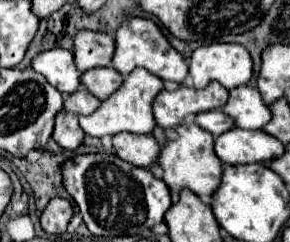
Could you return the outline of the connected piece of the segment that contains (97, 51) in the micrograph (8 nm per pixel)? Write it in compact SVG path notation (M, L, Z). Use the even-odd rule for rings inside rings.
M81 29L75 35L75 65L83 73L93 67L107 67L111 65L111 53L115 51L115 41L107 33Z

